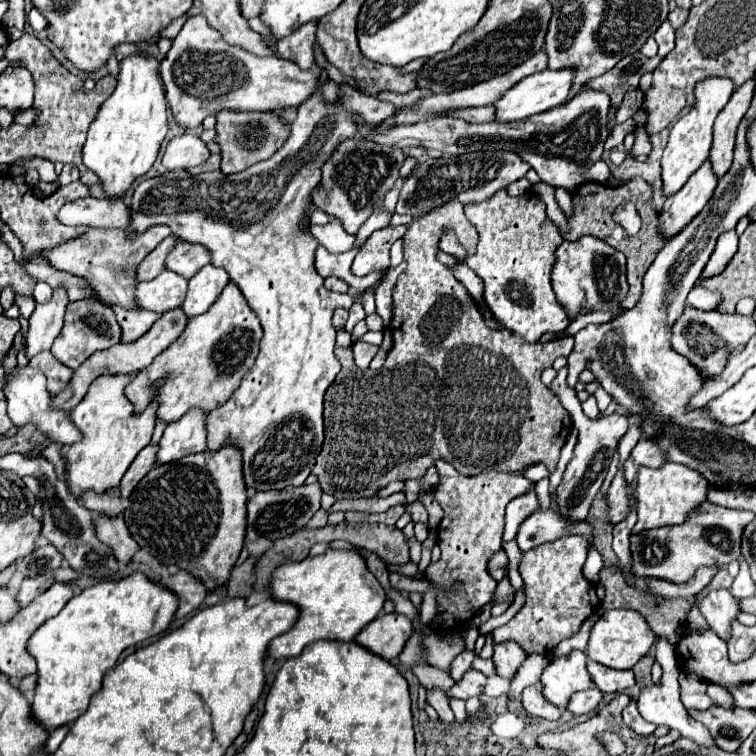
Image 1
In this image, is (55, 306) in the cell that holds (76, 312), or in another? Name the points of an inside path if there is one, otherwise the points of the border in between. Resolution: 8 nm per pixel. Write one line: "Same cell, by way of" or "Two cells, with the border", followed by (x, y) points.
Two cells, with the border (50, 350), (55, 338), (59, 336), (63, 329), (64, 315), (70, 302)

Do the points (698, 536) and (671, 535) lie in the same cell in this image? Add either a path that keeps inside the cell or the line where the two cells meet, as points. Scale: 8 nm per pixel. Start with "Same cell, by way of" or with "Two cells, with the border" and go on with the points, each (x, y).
Same cell, by way of (693, 534)

